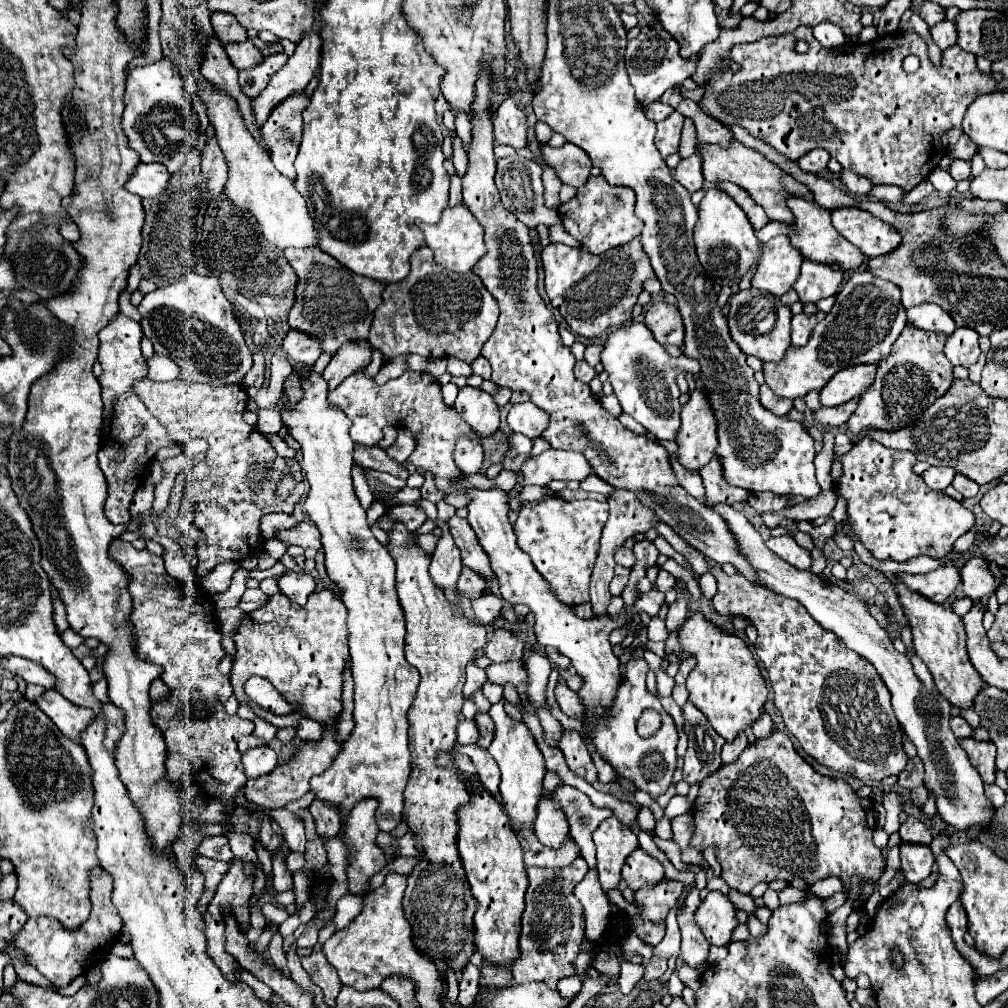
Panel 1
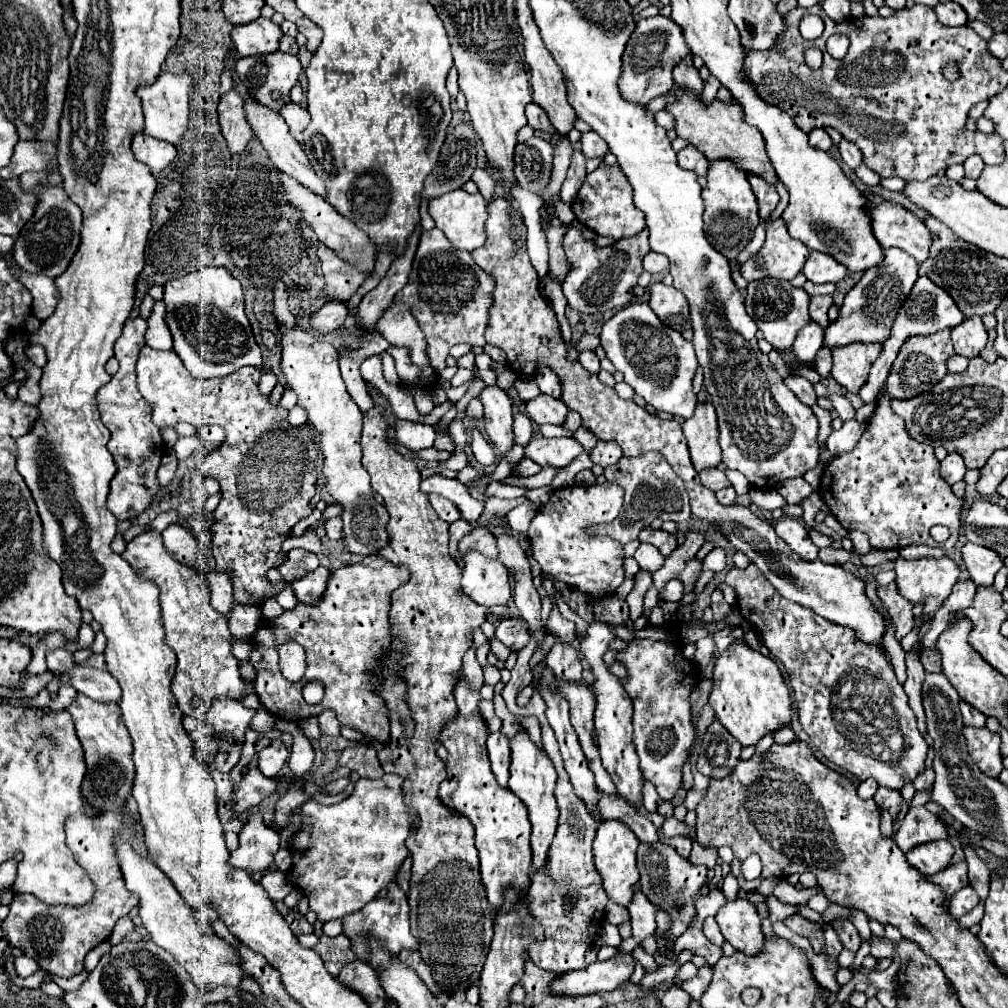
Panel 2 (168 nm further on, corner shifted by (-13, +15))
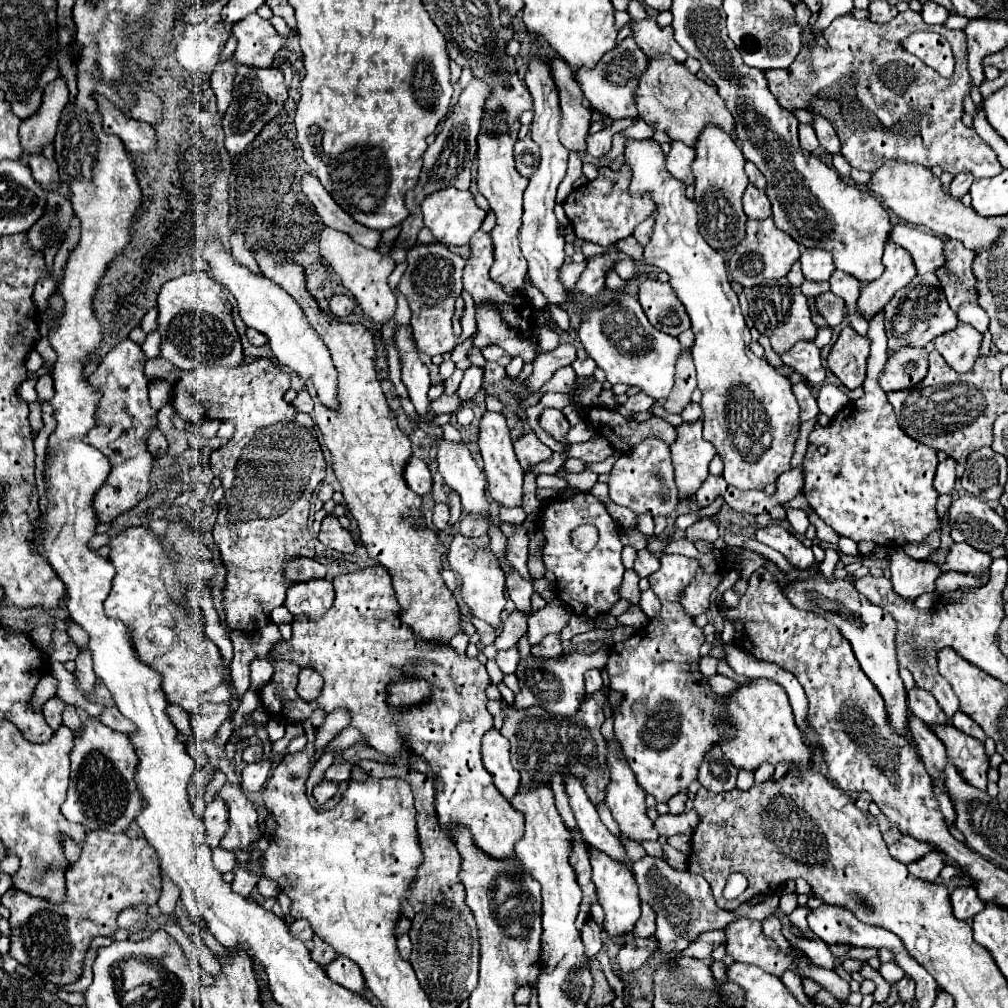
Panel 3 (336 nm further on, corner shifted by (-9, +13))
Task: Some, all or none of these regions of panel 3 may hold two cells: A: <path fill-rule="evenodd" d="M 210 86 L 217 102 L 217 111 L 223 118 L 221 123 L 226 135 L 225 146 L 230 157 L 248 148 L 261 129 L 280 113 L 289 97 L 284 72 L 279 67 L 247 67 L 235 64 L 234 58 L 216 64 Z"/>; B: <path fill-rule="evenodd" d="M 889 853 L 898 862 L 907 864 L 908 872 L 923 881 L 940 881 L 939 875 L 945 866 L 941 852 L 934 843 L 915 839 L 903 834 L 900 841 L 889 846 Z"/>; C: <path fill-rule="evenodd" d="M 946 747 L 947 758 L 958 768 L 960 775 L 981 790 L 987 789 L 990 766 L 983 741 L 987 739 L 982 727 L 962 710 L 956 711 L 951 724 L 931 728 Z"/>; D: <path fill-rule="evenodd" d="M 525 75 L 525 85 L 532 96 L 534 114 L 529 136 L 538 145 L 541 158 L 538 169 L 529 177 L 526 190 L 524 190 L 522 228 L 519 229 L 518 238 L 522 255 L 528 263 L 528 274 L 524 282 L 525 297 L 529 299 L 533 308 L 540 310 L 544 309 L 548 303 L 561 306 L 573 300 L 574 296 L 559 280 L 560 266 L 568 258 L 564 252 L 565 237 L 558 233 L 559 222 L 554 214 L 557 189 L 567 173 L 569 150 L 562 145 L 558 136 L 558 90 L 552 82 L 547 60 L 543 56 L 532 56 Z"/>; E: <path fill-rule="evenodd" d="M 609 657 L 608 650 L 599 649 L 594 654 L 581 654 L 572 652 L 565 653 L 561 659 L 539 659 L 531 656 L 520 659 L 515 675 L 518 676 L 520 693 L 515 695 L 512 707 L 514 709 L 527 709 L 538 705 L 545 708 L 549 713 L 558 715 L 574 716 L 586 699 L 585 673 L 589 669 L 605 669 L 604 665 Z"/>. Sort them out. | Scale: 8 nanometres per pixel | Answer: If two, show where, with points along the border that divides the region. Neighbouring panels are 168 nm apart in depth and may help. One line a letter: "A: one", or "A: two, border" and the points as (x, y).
A: two, border (235, 64), (231, 100), (225, 110), (224, 117)
B: two, border (934, 850), (920, 857), (906, 863)
C: two, border (951, 724), (967, 734), (982, 742)
D: two, border (528, 275), (528, 278), (547, 298), (548, 302)
E: one

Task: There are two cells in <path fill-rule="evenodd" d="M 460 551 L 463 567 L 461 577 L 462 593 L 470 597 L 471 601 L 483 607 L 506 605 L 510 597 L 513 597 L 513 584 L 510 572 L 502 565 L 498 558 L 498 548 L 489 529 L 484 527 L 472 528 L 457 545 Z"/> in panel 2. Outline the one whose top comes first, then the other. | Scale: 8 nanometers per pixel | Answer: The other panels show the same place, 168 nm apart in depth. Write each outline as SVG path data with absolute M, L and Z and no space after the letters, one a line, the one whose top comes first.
M482 526L472 528L458 542L457 550L459 550L461 554L465 554L466 551L471 549L475 549L475 551L482 553L483 556L490 559L497 560L498 558L496 539L494 539L489 529L485 529Z
M471 549L461 555L462 593L483 607L506 605L513 597L510 572L500 561Z

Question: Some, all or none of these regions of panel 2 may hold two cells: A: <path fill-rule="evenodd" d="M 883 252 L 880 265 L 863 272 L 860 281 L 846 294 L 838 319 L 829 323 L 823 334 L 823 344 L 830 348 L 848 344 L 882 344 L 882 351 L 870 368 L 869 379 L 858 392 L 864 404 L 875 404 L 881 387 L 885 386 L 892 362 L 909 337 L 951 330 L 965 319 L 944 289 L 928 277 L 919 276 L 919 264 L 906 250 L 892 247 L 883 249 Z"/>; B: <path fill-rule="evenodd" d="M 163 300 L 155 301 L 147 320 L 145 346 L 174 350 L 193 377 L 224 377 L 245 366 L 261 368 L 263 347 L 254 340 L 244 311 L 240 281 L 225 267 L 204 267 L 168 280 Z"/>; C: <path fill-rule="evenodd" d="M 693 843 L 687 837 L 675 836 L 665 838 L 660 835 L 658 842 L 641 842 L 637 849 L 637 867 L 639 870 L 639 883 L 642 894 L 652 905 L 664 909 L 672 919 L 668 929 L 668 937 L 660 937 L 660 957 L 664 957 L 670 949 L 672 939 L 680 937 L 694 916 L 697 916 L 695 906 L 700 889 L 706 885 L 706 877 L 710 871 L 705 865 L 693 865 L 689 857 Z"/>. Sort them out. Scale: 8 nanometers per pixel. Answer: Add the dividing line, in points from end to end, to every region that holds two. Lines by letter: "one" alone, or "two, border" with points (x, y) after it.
A: two, border (918, 275), (889, 326), (889, 334), (881, 343)
B: two, border (163, 299), (166, 308), (164, 320), (172, 337), (173, 349)
C: two, border (659, 842), (671, 846), (688, 860)

